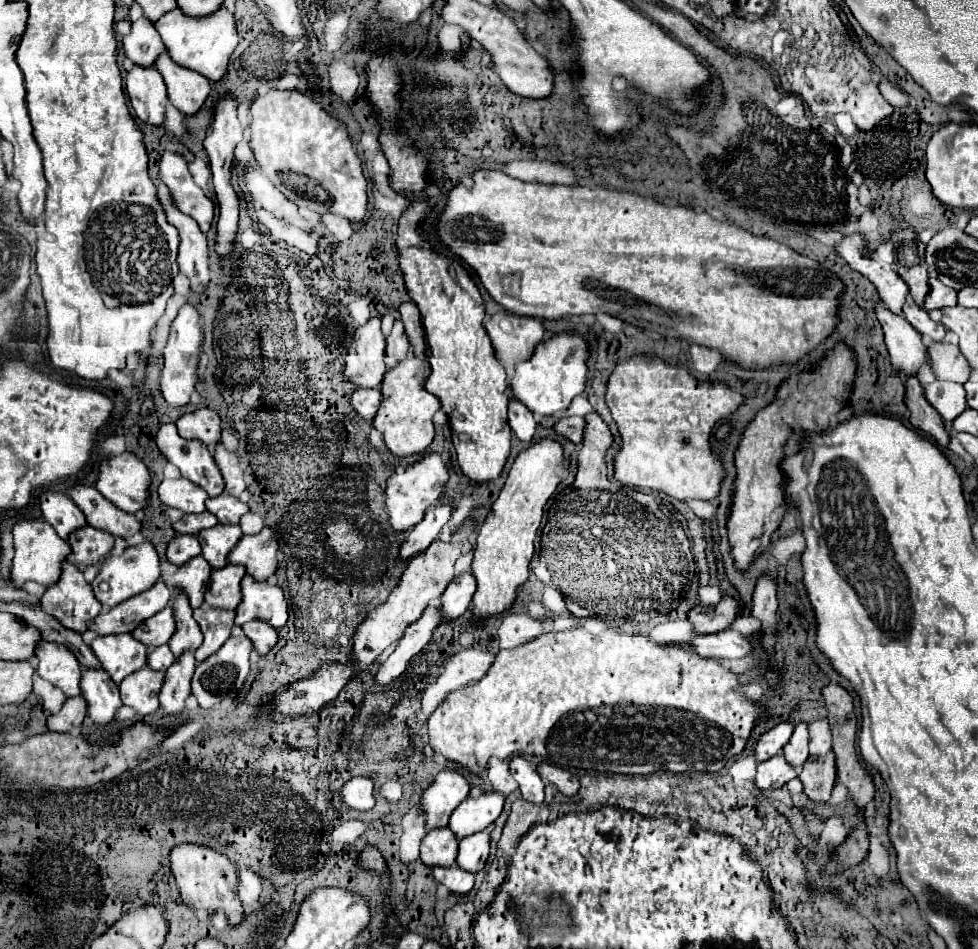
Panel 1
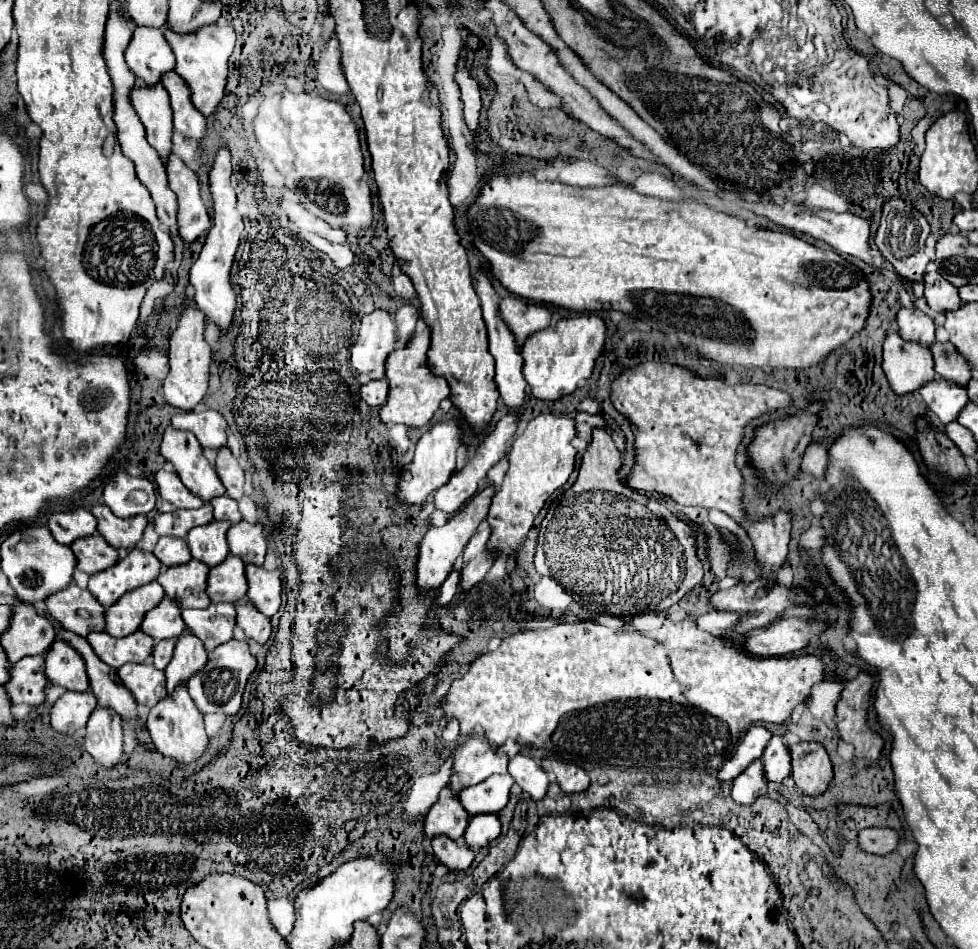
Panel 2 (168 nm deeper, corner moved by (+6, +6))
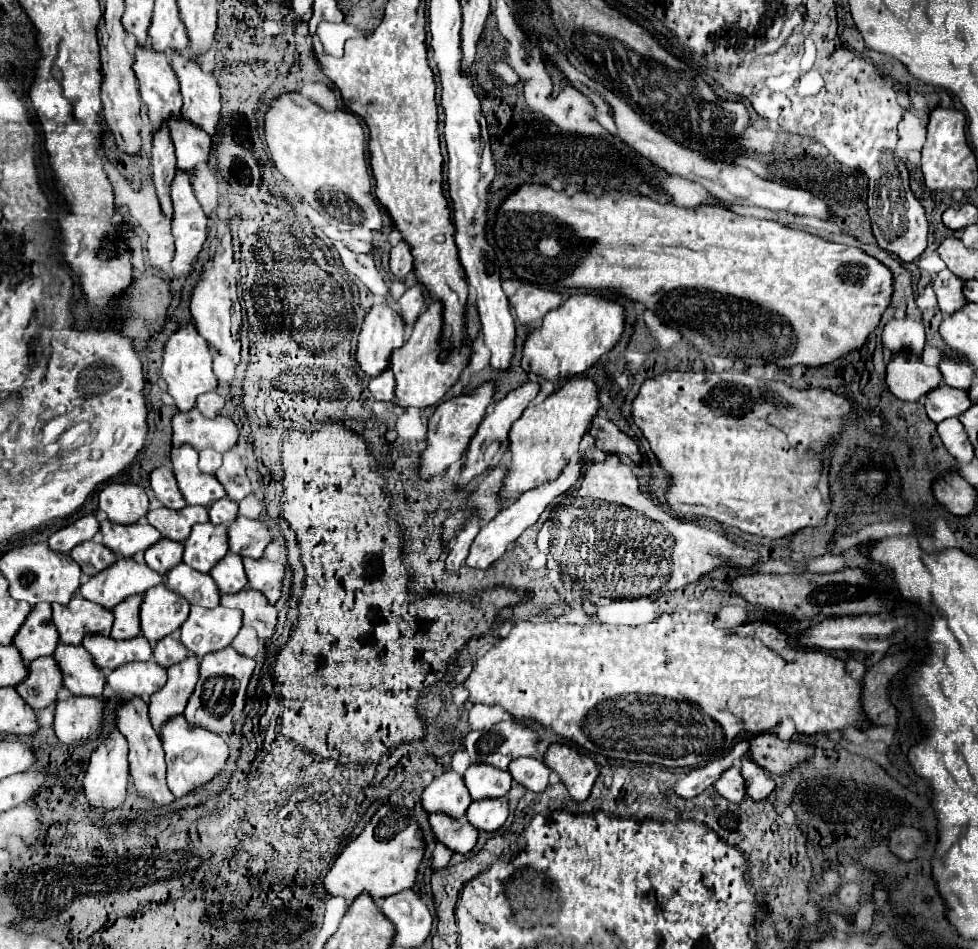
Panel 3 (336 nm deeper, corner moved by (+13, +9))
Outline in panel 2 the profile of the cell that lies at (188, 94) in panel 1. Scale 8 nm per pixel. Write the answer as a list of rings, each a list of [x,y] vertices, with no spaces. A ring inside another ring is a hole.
[[[174,70],[162,74],[162,84],[170,94],[172,110],[174,110],[174,128],[184,136],[202,138],[206,130],[206,118],[192,104],[192,94],[184,78],[180,78]]]

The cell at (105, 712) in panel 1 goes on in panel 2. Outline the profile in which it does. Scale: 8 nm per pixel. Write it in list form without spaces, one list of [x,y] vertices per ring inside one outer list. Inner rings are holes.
[[[96,706],[86,724],[84,748],[106,768],[118,764],[122,756],[122,728],[116,710]]]

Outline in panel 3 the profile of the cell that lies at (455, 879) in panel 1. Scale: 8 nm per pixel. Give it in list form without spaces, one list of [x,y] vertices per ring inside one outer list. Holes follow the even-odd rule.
[[[431,813],[429,817],[437,841],[445,843],[457,853],[469,853],[479,837],[479,829],[467,819],[453,819],[447,813]]]

